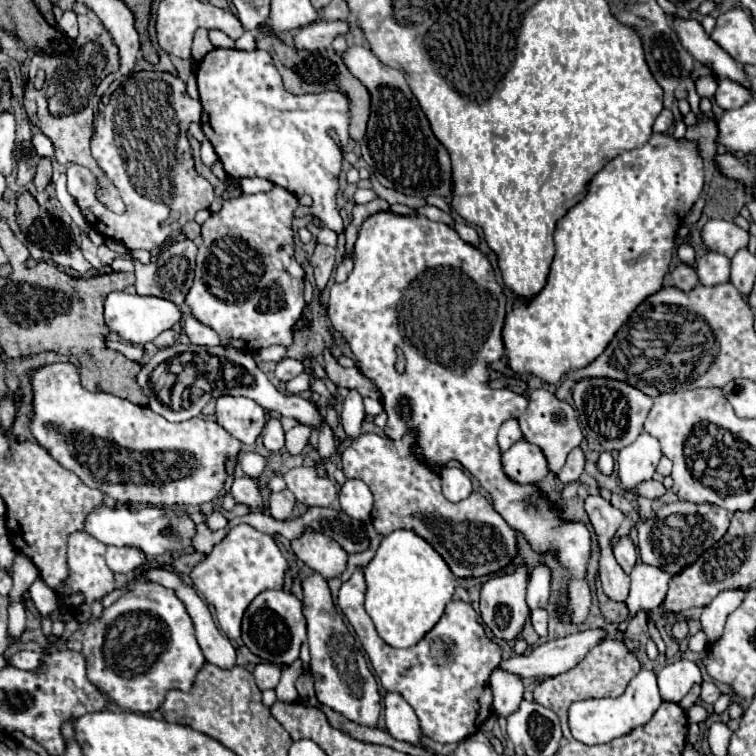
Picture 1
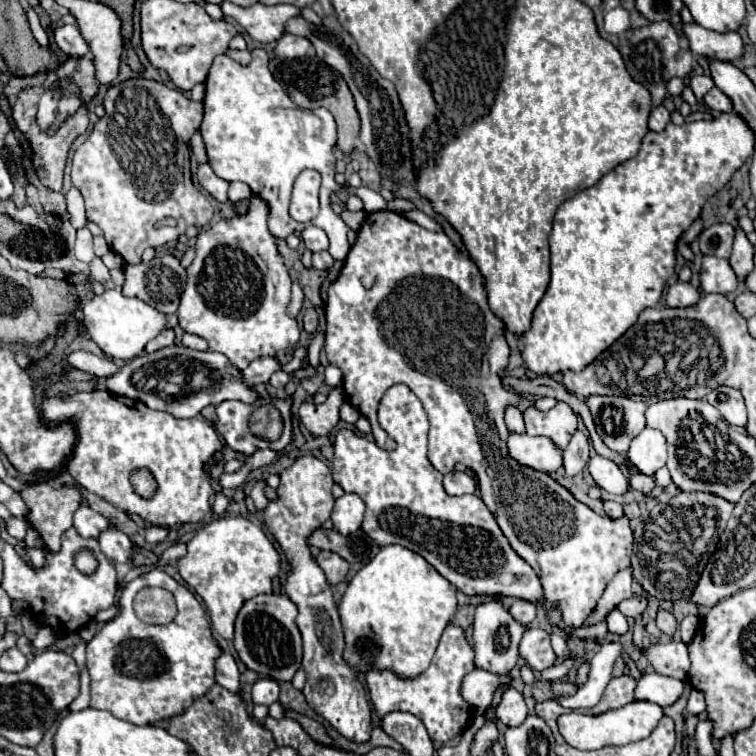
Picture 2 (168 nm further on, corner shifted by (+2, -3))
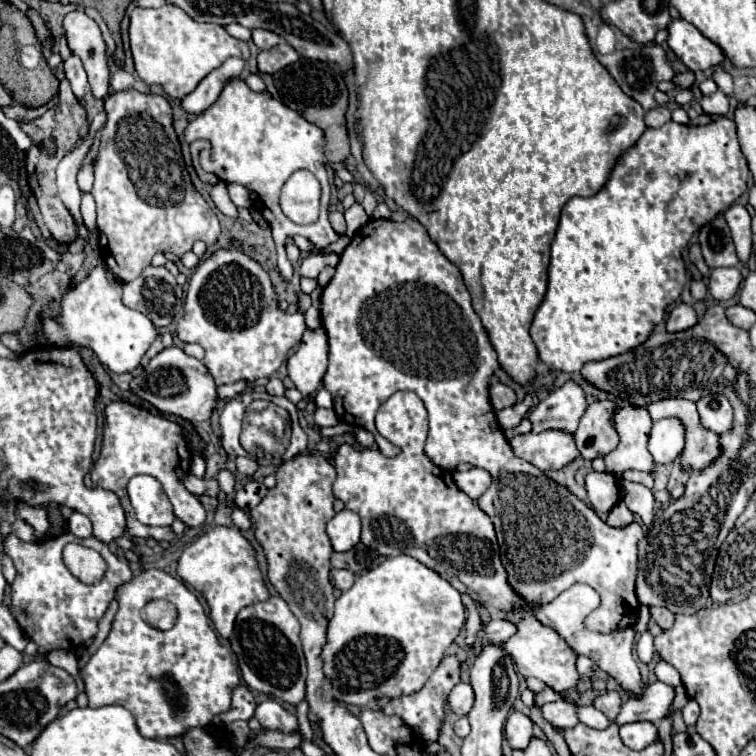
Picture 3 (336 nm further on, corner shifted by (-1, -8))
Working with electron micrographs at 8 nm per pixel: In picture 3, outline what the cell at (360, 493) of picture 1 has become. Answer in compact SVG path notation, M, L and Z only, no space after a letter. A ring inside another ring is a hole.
M352 510L338 512L326 524L326 534L334 552L348 552L360 542L360 516Z

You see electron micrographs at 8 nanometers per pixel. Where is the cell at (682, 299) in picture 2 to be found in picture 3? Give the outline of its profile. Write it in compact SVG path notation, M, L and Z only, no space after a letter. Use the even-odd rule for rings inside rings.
M678 304L666 320L666 330L668 332L682 332L686 328L692 328L696 322L698 322L698 318L696 318L694 308L688 304Z

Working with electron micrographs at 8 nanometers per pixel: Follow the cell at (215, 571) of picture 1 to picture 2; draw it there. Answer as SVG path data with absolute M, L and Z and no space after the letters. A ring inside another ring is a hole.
M219 517L211 525L203 527L189 543L187 543L187 555L177 561L179 573L183 581L195 589L197 595L201 595L207 613L211 617L213 629L223 637L223 639L233 639L233 625L237 619L239 609L243 603L259 593L273 593L273 579L279 573L281 565L281 555L273 547L273 543L267 539L263 529L253 525L249 519L243 517Z

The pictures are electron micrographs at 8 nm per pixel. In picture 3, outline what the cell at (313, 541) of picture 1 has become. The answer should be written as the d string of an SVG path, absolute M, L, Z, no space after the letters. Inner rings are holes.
M332 570L330 572L330 580L332 580L332 586L334 588L338 588L338 590L348 590L352 584L354 584L354 572L350 572L350 570Z

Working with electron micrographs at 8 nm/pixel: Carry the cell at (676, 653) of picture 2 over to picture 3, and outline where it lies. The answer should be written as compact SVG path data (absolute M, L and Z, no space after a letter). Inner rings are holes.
M662 660L656 664L656 670L654 670L654 672L656 672L658 680L660 680L660 682L664 682L664 684L670 684L670 686L674 686L674 688L682 684L682 682L680 682L678 672L676 672L670 664L666 664L666 662L662 662Z

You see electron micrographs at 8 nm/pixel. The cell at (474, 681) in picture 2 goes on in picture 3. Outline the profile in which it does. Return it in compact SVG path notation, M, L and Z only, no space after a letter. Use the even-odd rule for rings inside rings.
M456 684L448 696L448 708L456 714L456 716L464 716L470 712L474 704L474 692L470 688L470 684Z

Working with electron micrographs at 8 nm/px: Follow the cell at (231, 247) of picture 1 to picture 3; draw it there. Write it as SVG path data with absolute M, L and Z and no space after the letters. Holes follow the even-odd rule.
M218 250L214 256L200 262L194 276L188 282L188 296L184 302L184 316L178 322L176 336L182 342L196 342L206 350L204 364L212 374L216 386L234 382L254 382L258 378L272 376L286 360L288 350L298 346L306 330L304 316L288 316L278 308L276 292L270 276L260 268L258 262L242 254L240 250Z

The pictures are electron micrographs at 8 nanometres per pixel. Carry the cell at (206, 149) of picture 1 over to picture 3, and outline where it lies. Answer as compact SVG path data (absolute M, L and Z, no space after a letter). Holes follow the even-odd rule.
M218 182L216 186L212 186L210 196L212 196L212 200L214 200L216 208L218 208L224 216L238 216L238 210L236 210L236 206L234 206L234 204L232 204L232 200L230 200L230 196L228 196L228 192L226 192L226 184L224 184L224 182Z

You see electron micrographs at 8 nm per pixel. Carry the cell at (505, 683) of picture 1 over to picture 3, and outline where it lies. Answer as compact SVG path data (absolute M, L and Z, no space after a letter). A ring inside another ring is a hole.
M512 712L504 726L504 736L506 736L510 748L512 750L526 748L526 744L530 744L530 738L532 738L532 728L534 728L534 724L528 716L524 716L522 712Z

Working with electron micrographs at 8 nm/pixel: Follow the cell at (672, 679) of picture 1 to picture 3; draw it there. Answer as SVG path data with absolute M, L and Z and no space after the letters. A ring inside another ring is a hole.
M654 682L646 686L646 696L636 700L630 698L622 704L620 714L616 716L616 724L624 726L630 722L660 722L666 716L666 710L672 706L674 688L664 682Z

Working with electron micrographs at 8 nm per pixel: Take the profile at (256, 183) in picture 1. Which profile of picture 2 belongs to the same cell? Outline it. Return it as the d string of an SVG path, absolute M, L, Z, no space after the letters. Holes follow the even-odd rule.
M229 183L229 201L235 203L235 201L241 201L241 199L249 199L253 193L251 189L245 185L245 183Z

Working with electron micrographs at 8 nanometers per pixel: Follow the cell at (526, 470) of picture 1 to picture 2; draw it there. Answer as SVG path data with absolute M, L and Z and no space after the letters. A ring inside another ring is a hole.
M509 435L507 441L509 455L525 467L535 471L553 473L563 465L561 451L547 437L531 437L531 435Z

